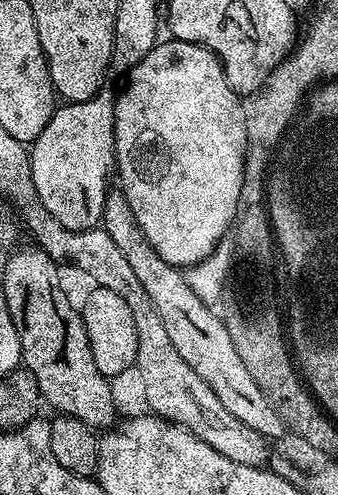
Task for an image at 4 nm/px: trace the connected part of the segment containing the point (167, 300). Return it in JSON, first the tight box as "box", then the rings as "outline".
{"box":[101,188,284,437],"outline":[[[108,188],[101,229],[107,234],[107,240],[117,243],[129,267],[133,267],[137,283],[141,283],[149,299],[153,299],[153,307],[157,307],[161,320],[165,322],[165,332],[169,334],[173,347],[177,347],[177,355],[181,355],[181,359],[185,359],[185,363],[189,363],[189,367],[197,371],[200,381],[209,383],[213,395],[221,399],[225,411],[230,411],[237,419],[241,419],[241,423],[245,423],[245,427],[257,431],[263,437],[279,433],[279,424],[284,420],[281,417],[275,421],[275,416],[279,413],[272,405],[263,409],[263,401],[259,401],[261,387],[257,387],[256,382],[251,385],[253,375],[245,371],[245,363],[241,363],[241,355],[237,355],[237,345],[231,341],[231,330],[227,322],[205,307],[205,303],[201,303],[197,295],[193,295],[184,270],[170,265],[151,246],[149,239],[145,239],[145,231],[141,231],[137,215],[133,215],[133,207],[129,207],[129,199],[123,194],[122,188]]]}

